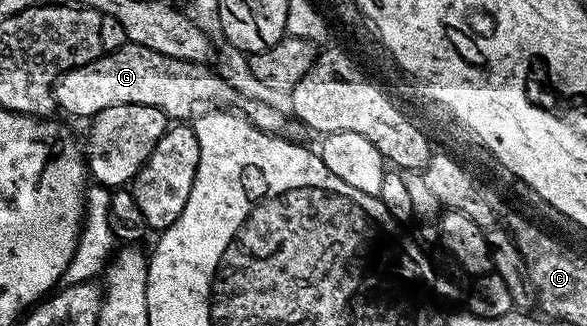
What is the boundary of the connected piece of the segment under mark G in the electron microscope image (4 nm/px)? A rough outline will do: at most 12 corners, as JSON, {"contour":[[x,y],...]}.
{"contour":[[128,41],[53,85],[58,111],[92,120],[147,104],[170,120],[228,111],[216,69]]}

